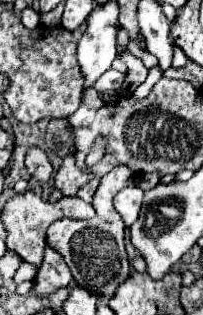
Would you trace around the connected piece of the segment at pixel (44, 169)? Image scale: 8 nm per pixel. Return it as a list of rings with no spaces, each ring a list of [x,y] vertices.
[[[33,147],[27,151],[27,157],[25,157],[25,167],[27,167],[27,173],[39,181],[39,185],[45,185],[49,179],[51,179],[51,173],[53,173],[53,167],[51,167],[51,161],[47,157],[45,151]]]

